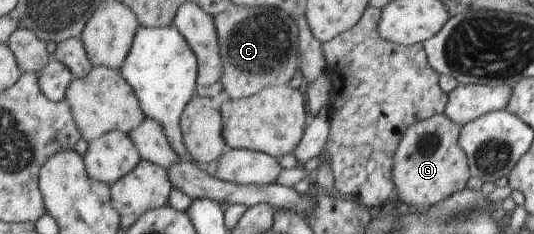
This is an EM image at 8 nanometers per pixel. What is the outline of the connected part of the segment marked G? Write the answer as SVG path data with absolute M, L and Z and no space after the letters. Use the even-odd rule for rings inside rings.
M443 113L407 127L395 151L391 169L395 184L393 197L404 207L423 211L465 188L469 167L466 165L466 153L459 146L460 133L462 127Z

